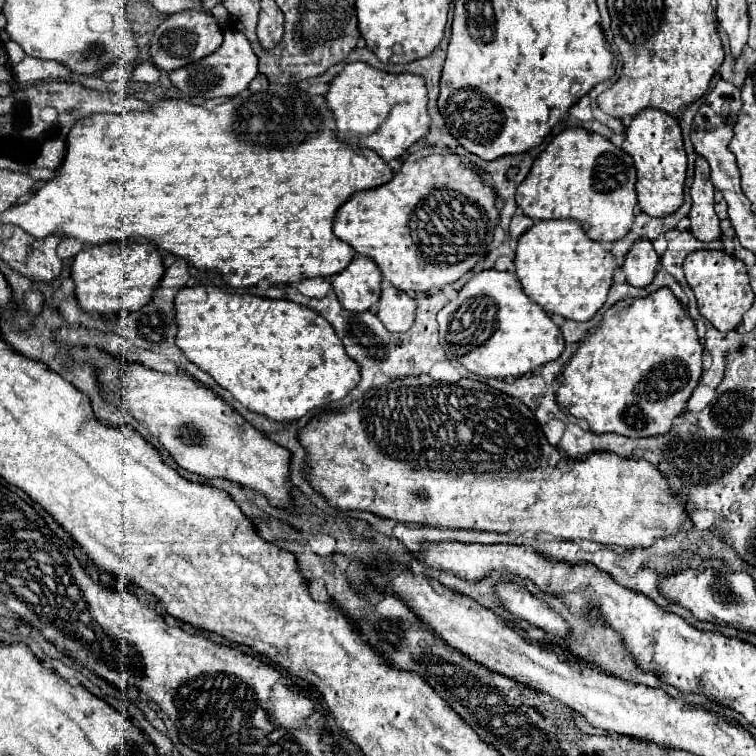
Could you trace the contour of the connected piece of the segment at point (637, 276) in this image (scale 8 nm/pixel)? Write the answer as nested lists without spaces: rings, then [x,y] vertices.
[[[649,239],[635,241],[623,263],[627,283],[635,287],[647,287],[655,277],[657,265],[659,265],[659,255],[655,253],[651,241]]]

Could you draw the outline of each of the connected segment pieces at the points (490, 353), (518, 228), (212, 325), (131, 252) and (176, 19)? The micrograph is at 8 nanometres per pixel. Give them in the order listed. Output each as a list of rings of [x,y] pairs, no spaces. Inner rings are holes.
[[[487,269],[469,279],[453,303],[437,313],[445,355],[481,377],[519,377],[557,359],[565,341],[551,317],[531,301],[511,271]]]
[[[513,215],[509,235],[511,235],[513,239],[517,239],[517,237],[519,237],[521,233],[525,233],[533,223],[535,223],[535,221],[531,221],[531,219],[529,219],[529,217],[525,217],[525,215]]]
[[[195,285],[195,287],[183,287],[177,297],[175,297],[175,305],[177,305],[177,319],[179,319],[179,335],[177,335],[177,347],[185,353],[185,357],[189,361],[193,361],[195,365],[199,365],[203,371],[207,371],[211,377],[215,377],[215,381],[225,387],[245,409],[265,415],[271,421],[297,421],[299,417],[303,417],[305,413],[309,413],[315,407],[323,407],[329,405],[333,401],[341,401],[353,387],[357,387],[359,383],[359,365],[357,361],[353,361],[343,343],[339,341],[339,337],[335,335],[333,327],[315,311],[311,311],[309,307],[303,307],[299,303],[293,301],[275,301],[275,299],[265,299],[265,297],[257,297],[257,295],[237,295],[237,293],[225,293],[215,285]]]
[[[131,241],[131,243],[105,243],[81,251],[71,265],[71,279],[75,281],[75,299],[87,313],[119,313],[139,311],[145,307],[153,289],[163,277],[163,259],[153,243]]]
[[[183,11],[183,13],[167,15],[165,21],[155,29],[155,33],[151,37],[149,53],[151,53],[153,65],[157,65],[159,69],[169,73],[169,71],[177,71],[189,63],[195,63],[195,61],[211,55],[213,51],[217,51],[221,41],[223,41],[223,33],[209,13]]]

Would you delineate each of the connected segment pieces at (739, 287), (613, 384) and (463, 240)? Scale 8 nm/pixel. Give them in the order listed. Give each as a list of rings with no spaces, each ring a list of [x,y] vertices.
[[[693,251],[685,257],[683,269],[689,287],[697,297],[699,313],[719,331],[735,329],[741,323],[741,315],[745,315],[755,299],[745,263],[725,251]]]
[[[669,287],[647,297],[621,299],[605,311],[601,325],[579,343],[579,349],[563,369],[563,383],[557,387],[557,403],[565,413],[587,421],[595,433],[619,433],[625,437],[661,435],[667,433],[673,419],[685,411],[685,403],[697,387],[701,355],[703,347],[693,319],[685,313]]]
[[[425,147],[423,153],[419,153],[419,155],[409,155],[409,157],[403,161],[399,173],[395,173],[393,179],[387,181],[385,185],[375,187],[375,189],[367,189],[367,191],[359,191],[359,193],[351,195],[351,199],[347,199],[347,201],[339,207],[339,211],[337,211],[337,215],[335,215],[333,233],[335,233],[341,241],[349,243],[349,245],[355,249],[355,253],[373,259],[373,261],[377,263],[377,267],[381,269],[383,279],[385,279],[387,283],[391,283],[393,287],[397,287],[397,289],[401,289],[401,291],[405,291],[405,293],[415,295],[415,293],[429,293],[429,291],[433,291],[433,289],[441,289],[441,287],[445,287],[445,285],[451,285],[451,283],[457,281],[463,273],[467,273],[469,269],[473,269],[473,267],[477,265],[477,261],[481,259],[481,255],[487,255],[487,251],[489,251],[489,243],[491,243],[491,239],[493,239],[493,229],[497,227],[497,219],[499,219],[499,211],[495,209],[495,191],[493,191],[493,187],[487,185],[471,167],[467,167],[467,165],[461,161],[459,155],[455,155],[455,153],[447,151],[447,149],[441,149],[441,147],[435,147],[435,149],[433,149],[433,147]]]

